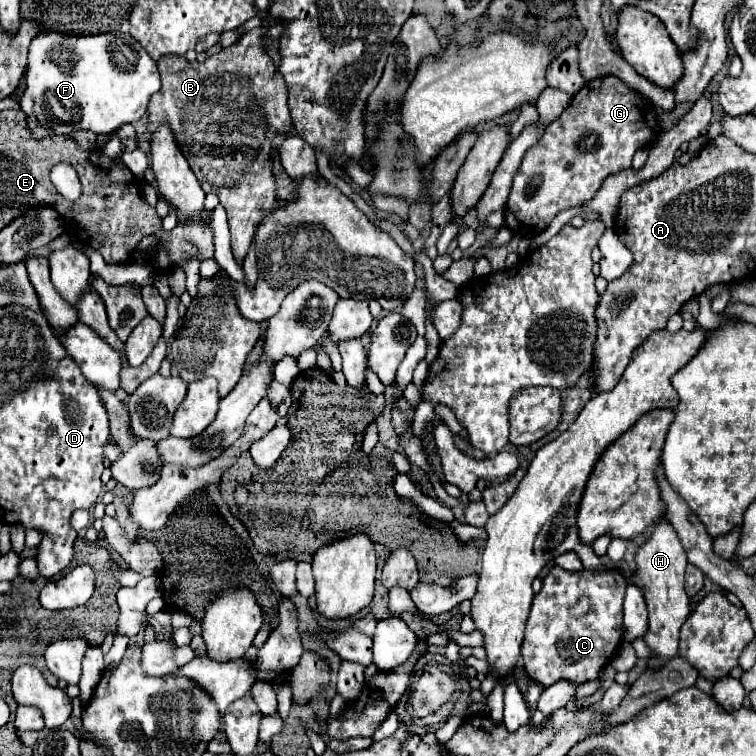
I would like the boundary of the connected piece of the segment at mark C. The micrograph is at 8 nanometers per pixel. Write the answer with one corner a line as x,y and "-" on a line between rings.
559,566
551,568
551,572
543,580
543,588
535,594
529,620
525,626
525,638
521,646
523,664
527,674
537,680
541,686
551,686
559,680
575,680
583,684
587,680
597,680
601,668
611,660
623,640
623,596
625,596
627,580
619,568
609,568
601,572
579,570
569,572

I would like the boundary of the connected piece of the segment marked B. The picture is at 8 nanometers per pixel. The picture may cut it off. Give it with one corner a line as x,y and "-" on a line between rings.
265,26
249,30
239,42
227,46
223,52
209,56
203,64
187,62
185,56
163,56
159,58
157,66
161,72
163,86
149,102
149,122
147,122
147,136
151,136
161,124
167,124
179,144
179,150
187,158
193,174
197,176
203,190
219,190
217,196
227,210
227,220
231,228
231,248
239,262
243,262
251,240
255,236
257,226
267,216
267,210
275,208
277,204
277,186
275,176
271,170
271,150
273,138
279,134
287,134
293,126
291,110
287,104
287,86
277,72
271,56
265,52

